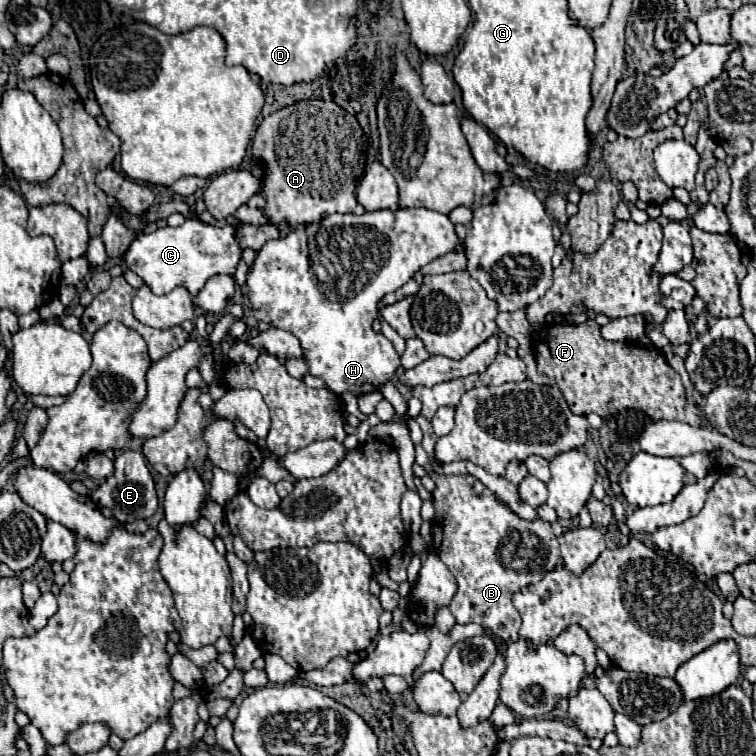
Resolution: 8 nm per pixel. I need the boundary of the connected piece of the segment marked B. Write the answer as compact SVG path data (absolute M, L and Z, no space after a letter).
M430 472L436 482L436 490L432 492L432 502L436 508L436 516L432 520L432 540L434 552L438 558L450 568L458 582L458 592L450 602L450 612L456 618L456 624L476 622L490 628L504 642L514 642L520 630L520 614L512 604L512 596L516 592L526 590L530 584L544 578L544 574L552 572L558 564L560 550L558 538L552 534L552 526L544 520L526 522L518 518L514 512L506 510L494 492L490 492L480 480L472 476L438 476Z

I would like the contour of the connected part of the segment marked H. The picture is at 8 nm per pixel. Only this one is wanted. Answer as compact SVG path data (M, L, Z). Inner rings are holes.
M398 208L396 212L392 210L366 212L362 216L356 216L354 226L350 216L350 228L354 230L352 250L350 246L344 246L344 250L336 254L336 262L332 262L332 268L328 268L330 262L326 262L326 278L318 280L318 276L312 270L310 238L316 236L316 232L320 230L320 224L310 224L310 234L308 234L308 226L300 226L294 232L290 232L286 238L266 242L264 248L258 252L246 282L248 298L254 308L256 320L292 332L300 340L300 346L304 350L304 362L310 374L324 380L326 388L338 396L344 392L352 392L354 396L374 392L396 372L396 368L400 366L400 356L396 354L392 342L388 342L382 334L376 334L372 330L372 322L378 318L378 302L384 298L384 294L404 286L422 266L426 266L438 256L456 252L460 246L460 238L450 218L446 214L440 214L428 208Z

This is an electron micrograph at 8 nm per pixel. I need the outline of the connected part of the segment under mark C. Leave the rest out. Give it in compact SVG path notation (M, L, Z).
M188 218L178 228L164 226L150 234L138 234L124 260L126 266L152 288L154 294L168 294L176 286L184 286L194 298L204 288L208 278L216 274L234 276L236 266L242 260L242 248L234 224L212 226L202 220Z

